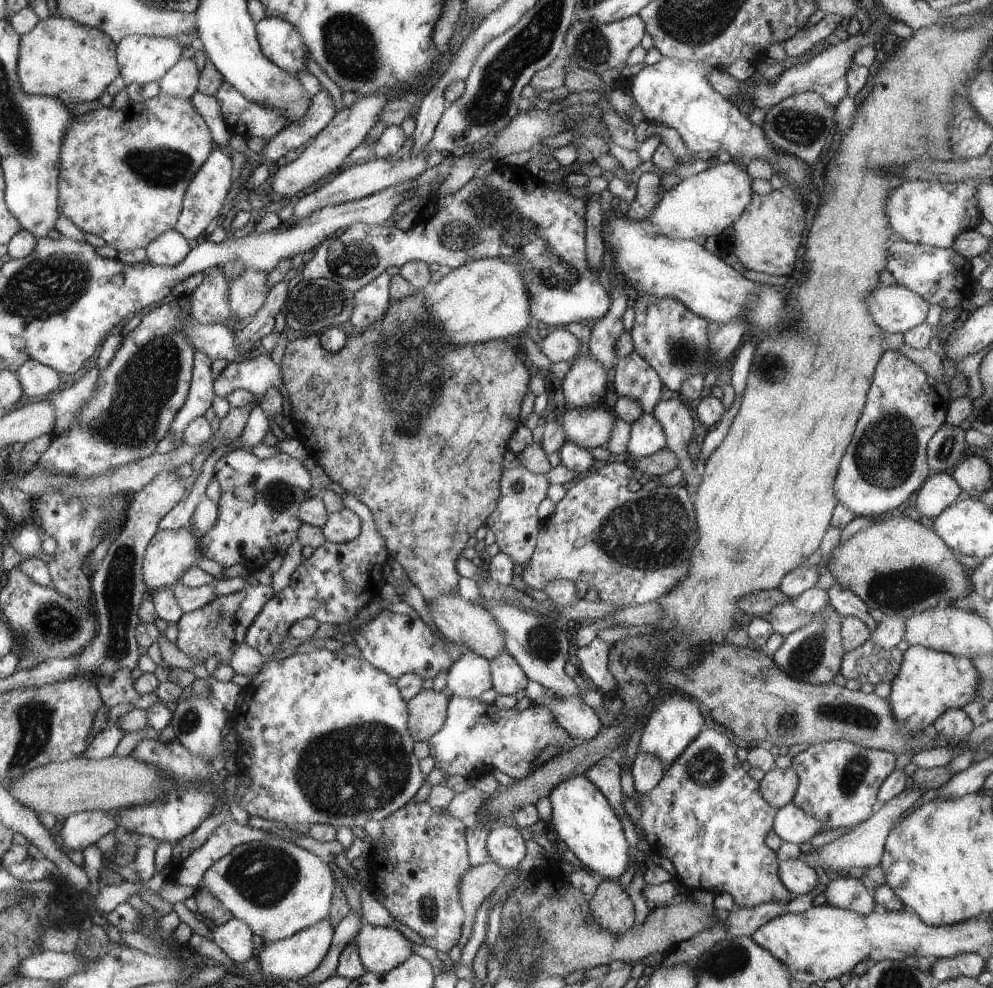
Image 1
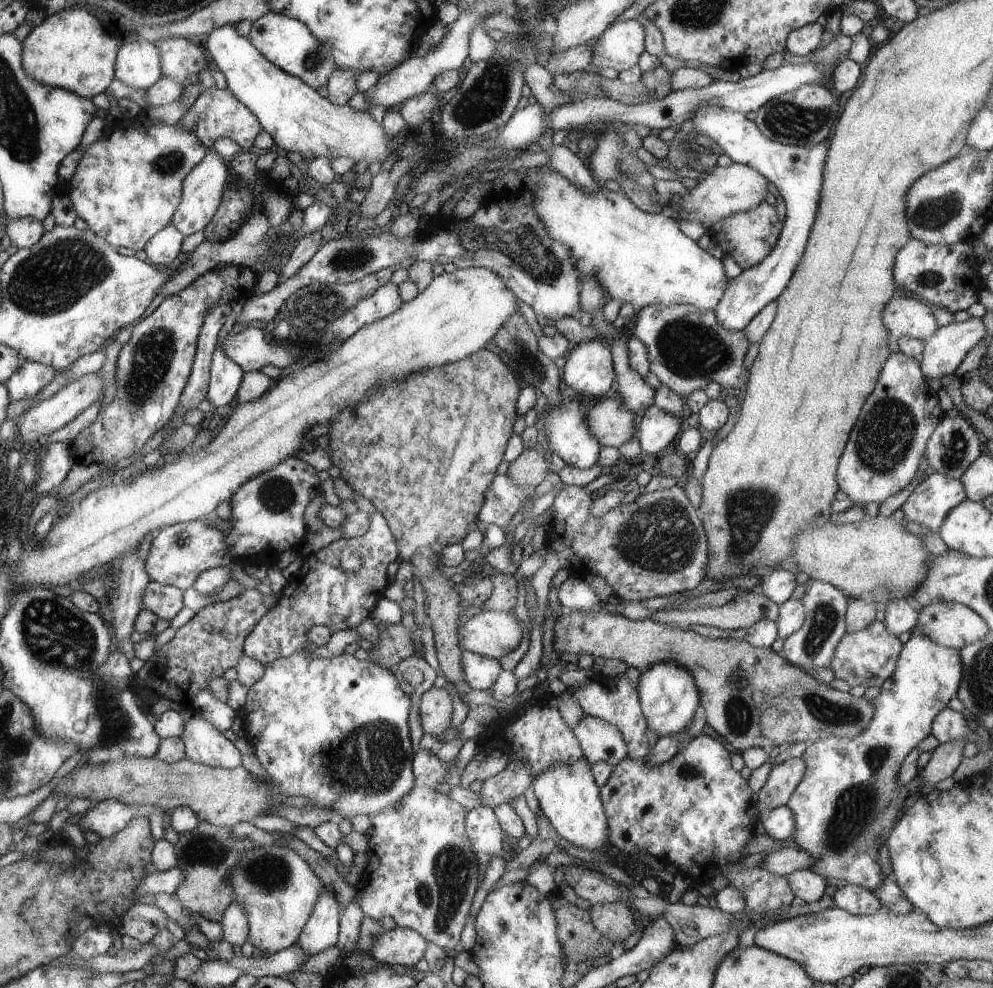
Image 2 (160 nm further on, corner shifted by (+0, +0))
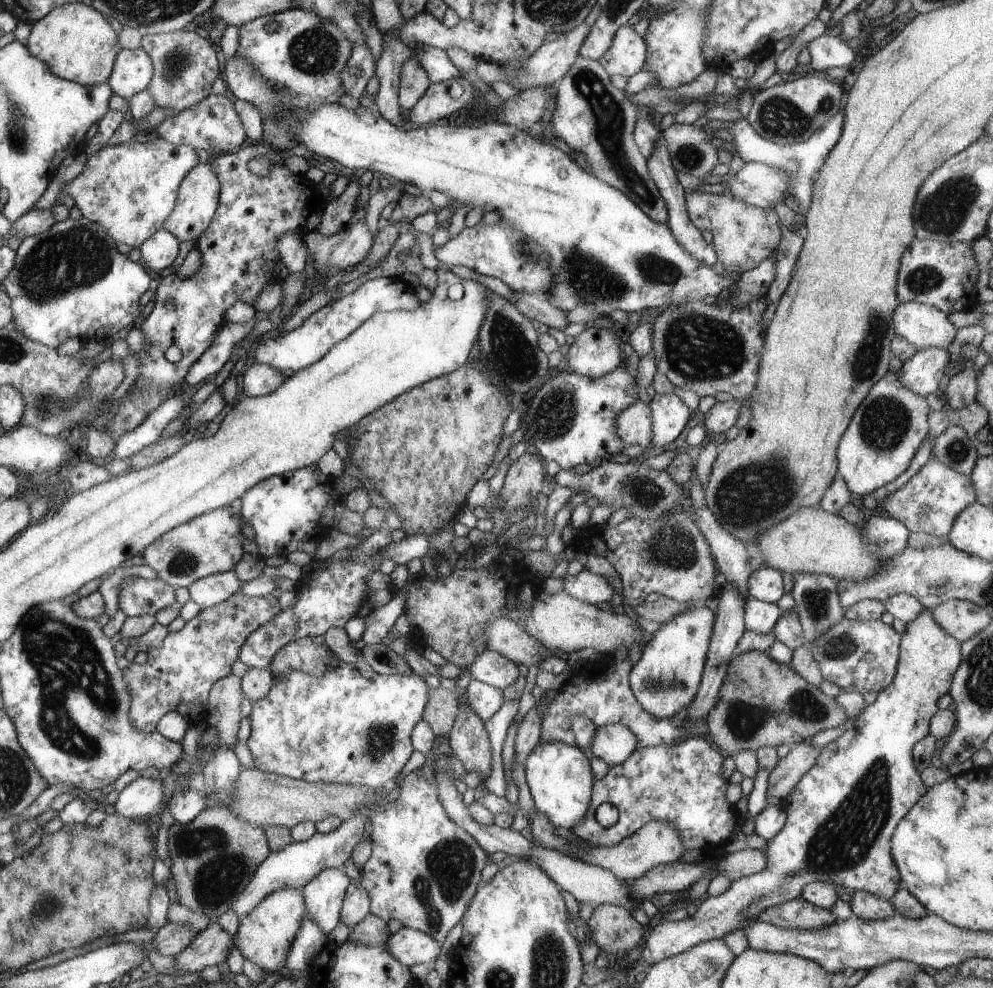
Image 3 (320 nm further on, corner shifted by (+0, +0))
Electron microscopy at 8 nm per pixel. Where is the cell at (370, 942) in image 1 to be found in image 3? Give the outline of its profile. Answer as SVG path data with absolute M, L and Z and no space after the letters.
M402 927L392 933L386 942L389 951L407 967L414 964L428 964L434 966L440 959L442 944L428 933Z

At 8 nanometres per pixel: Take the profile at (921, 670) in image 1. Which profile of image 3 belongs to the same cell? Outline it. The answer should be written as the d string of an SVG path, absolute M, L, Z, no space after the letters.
M924 609L919 612L917 617L914 617L906 627L906 630L902 635L901 643L899 646L899 663L897 666L897 671L893 680L888 688L880 691L877 694L877 699L871 704L867 705L866 708L853 719L848 719L843 727L845 729L842 736L834 741L826 744L822 749L819 757L816 759L814 766L810 768L808 772L794 785L794 788L790 791L790 794L783 798L778 805L786 814L787 819L782 827L782 830L766 842L766 848L761 850L767 858L766 868L762 869L762 872L753 874L752 876L742 877L738 880L733 880L730 887L726 892L717 896L711 897L702 902L700 907L697 909L693 916L688 916L686 919L681 921L667 921L662 920L661 922L655 922L650 932L646 935L644 941L646 941L646 946L644 946L644 951L642 952L641 958L651 965L657 963L658 961L664 960L669 956L674 956L694 945L714 940L723 939L729 932L735 931L736 929L742 929L743 925L747 924L747 921L752 921L755 917L765 911L767 908L797 899L802 894L802 889L808 884L816 881L823 883L835 884L838 886L847 886L855 891L866 891L867 893L882 897L883 899L892 901L895 892L902 886L899 870L897 869L896 863L891 855L891 836L893 835L896 825L906 813L926 794L927 787L924 785L922 779L920 779L920 772L917 769L916 763L913 757L914 745L929 733L929 722L930 719L936 714L939 709L937 702L944 696L948 694L951 687L952 675L956 672L958 665L962 662L961 653L961 642L958 642L953 636L950 636L933 617L933 614L929 609Z

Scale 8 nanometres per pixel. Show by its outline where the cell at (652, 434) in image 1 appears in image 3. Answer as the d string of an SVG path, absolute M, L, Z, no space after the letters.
M656 393L651 396L653 446L662 448L672 443L686 428L692 410L675 394Z

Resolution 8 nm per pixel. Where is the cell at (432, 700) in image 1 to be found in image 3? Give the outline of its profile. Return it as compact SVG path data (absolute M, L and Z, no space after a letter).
M445 687L432 689L429 704L425 708L424 720L432 727L438 738L446 738L459 716L459 700L454 690Z

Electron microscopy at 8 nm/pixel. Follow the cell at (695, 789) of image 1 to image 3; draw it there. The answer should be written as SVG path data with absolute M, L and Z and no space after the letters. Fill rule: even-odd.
M692 737L679 745L660 744L637 748L622 764L610 767L602 780L595 781L585 817L583 821L570 827L570 832L590 845L611 847L621 843L627 836L632 836L650 820L671 820L677 824L682 842L687 849L702 848L705 856L714 857L716 848L727 844L742 813L742 806L732 805L725 798L730 782L722 778L721 766L724 759L704 737ZM603 802L608 802L619 810L618 821L611 827L603 828L594 817L596 808Z

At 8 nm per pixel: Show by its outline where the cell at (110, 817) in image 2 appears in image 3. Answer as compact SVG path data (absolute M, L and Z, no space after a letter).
M137 777L118 794L113 812L129 819L160 816L165 808L165 786L162 778Z

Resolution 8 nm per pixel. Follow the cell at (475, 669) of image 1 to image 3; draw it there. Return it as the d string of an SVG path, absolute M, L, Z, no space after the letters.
M485 650L468 670L472 679L500 687L510 686L518 678L518 665L496 651Z

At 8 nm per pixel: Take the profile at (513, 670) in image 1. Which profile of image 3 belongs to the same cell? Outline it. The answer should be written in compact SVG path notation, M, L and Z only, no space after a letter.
M472 679L466 690L467 702L475 714L486 722L504 704L502 691L500 687Z

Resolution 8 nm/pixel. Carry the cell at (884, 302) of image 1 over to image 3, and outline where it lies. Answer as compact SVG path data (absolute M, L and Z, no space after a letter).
M916 301L900 303L894 311L893 323L895 326L895 334L906 339L912 346L915 346L917 352L930 347L947 350L948 346L954 342L956 332L958 332L958 329L950 322L945 312L932 305Z

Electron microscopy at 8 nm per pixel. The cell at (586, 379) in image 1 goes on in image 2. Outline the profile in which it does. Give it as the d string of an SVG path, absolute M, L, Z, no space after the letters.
M601 340L584 341L571 348L564 366L564 382L580 396L602 396L614 384L610 347Z

